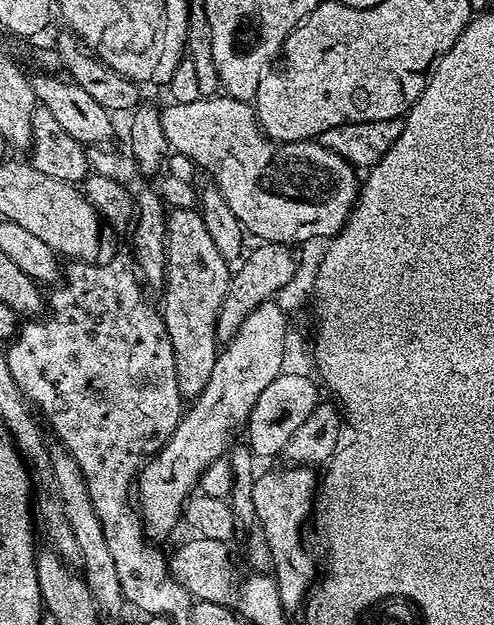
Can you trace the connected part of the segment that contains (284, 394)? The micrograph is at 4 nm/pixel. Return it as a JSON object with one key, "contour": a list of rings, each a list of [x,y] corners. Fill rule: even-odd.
{"contour":[[[285,371],[263,389],[263,394],[256,401],[247,424],[249,446],[258,458],[271,457],[284,452],[292,434],[303,425],[321,401],[316,386],[318,387],[318,384],[315,379],[313,381],[301,373]]]}

